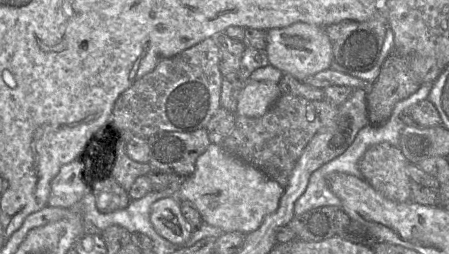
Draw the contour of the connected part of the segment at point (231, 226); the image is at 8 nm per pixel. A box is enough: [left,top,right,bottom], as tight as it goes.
[177,143,284,234]

